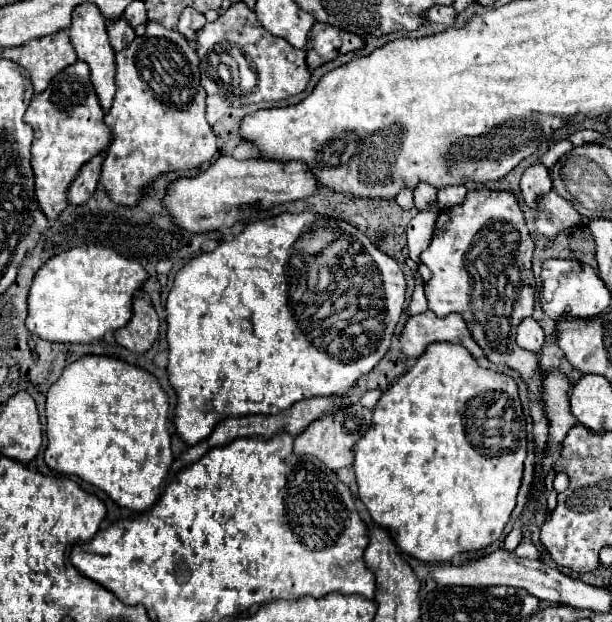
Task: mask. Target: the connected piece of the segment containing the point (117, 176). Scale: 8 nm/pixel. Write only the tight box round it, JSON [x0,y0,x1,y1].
[101,21,217,205]

